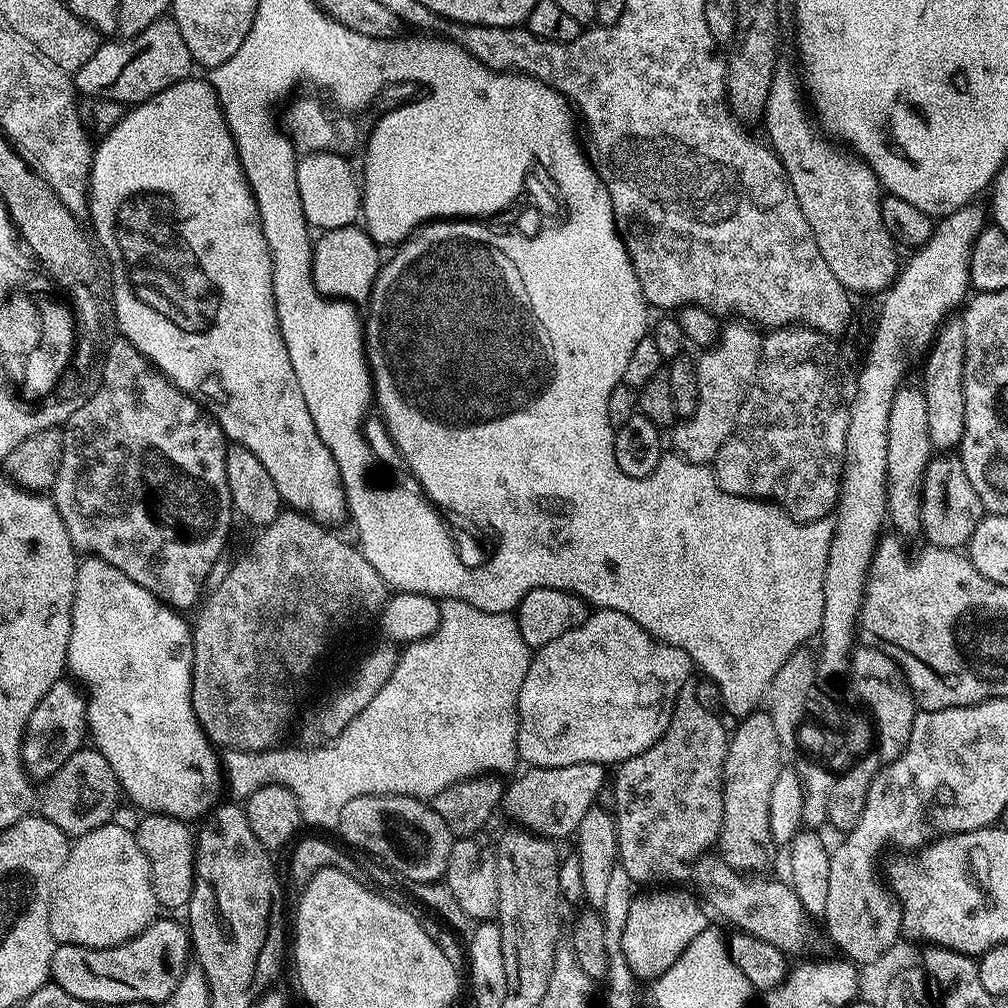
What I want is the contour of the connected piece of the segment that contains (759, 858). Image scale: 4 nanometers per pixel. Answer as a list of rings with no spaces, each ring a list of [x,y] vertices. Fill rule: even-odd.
[[[757,710],[743,717],[729,737],[723,766],[723,828],[718,852],[728,866],[745,874],[761,871],[764,864],[766,846],[771,841],[770,797],[778,774],[784,770],[782,755],[784,749],[778,742],[777,726],[769,711]]]

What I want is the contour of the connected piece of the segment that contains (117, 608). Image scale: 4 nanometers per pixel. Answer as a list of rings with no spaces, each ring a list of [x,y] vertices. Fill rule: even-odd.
[[[85,555],[76,565],[72,625],[70,626],[66,668],[70,676],[72,672],[71,679],[79,682],[86,693],[91,743],[96,751],[104,755],[106,762],[110,762],[110,770],[114,770],[116,781],[120,783],[123,795],[127,799],[129,796],[138,807],[144,808],[140,810],[145,813],[161,812],[185,822],[193,822],[192,820],[199,821],[201,818],[207,817],[208,813],[217,807],[218,801],[221,799],[219,796],[220,788],[222,792],[222,760],[192,709],[192,628],[189,621],[187,624],[180,616],[183,615],[177,609],[168,607],[153,592],[138,586],[138,582],[126,578],[126,574],[122,574],[122,570],[118,570],[118,566],[110,566],[110,562],[106,562],[101,556]]]

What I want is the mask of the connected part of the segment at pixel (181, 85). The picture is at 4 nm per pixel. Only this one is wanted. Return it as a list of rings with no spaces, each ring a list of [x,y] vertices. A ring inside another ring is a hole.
[[[189,78],[178,82],[162,90],[162,94],[154,94],[143,104],[129,107],[122,122],[118,122],[118,126],[114,126],[110,134],[102,137],[92,153],[92,169],[88,175],[88,220],[96,231],[95,243],[109,262],[110,304],[112,300],[112,312],[116,315],[117,326],[120,327],[119,335],[129,340],[171,384],[188,396],[197,397],[212,413],[225,437],[246,446],[246,450],[250,450],[250,454],[254,454],[254,458],[258,458],[258,462],[262,462],[262,466],[270,470],[270,478],[274,478],[274,486],[278,486],[280,499],[289,509],[303,512],[318,524],[336,526],[332,524],[348,516],[348,499],[342,486],[338,462],[334,462],[334,454],[330,454],[326,442],[322,442],[322,438],[318,438],[318,430],[314,430],[314,418],[310,418],[310,410],[306,410],[306,398],[302,398],[294,366],[290,366],[286,342],[282,342],[274,298],[272,259],[268,253],[266,238],[260,229],[258,206],[240,165],[216,92],[207,79],[196,79]]]

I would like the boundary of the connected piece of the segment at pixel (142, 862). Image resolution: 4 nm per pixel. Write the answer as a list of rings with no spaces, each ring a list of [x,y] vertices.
[[[117,822],[98,826],[90,834],[75,837],[68,849],[68,857],[58,870],[58,878],[52,887],[50,902],[50,934],[57,944],[77,944],[87,948],[116,948],[130,938],[140,936],[158,916],[154,898],[154,886],[150,882],[150,862],[136,841],[131,827],[123,828]]]

